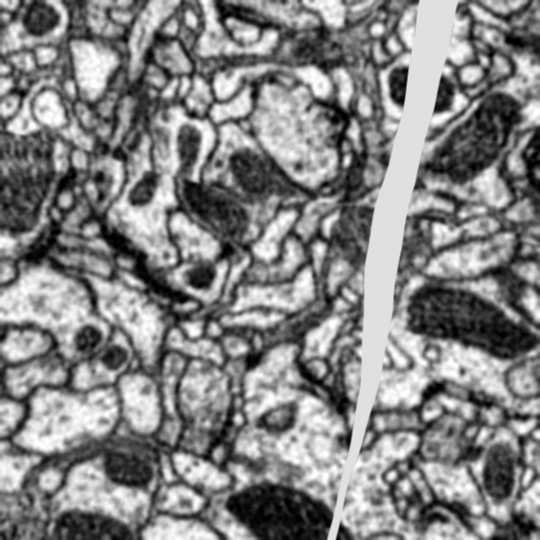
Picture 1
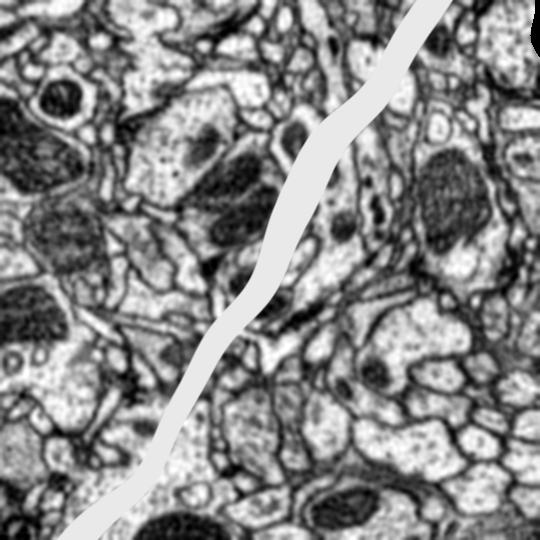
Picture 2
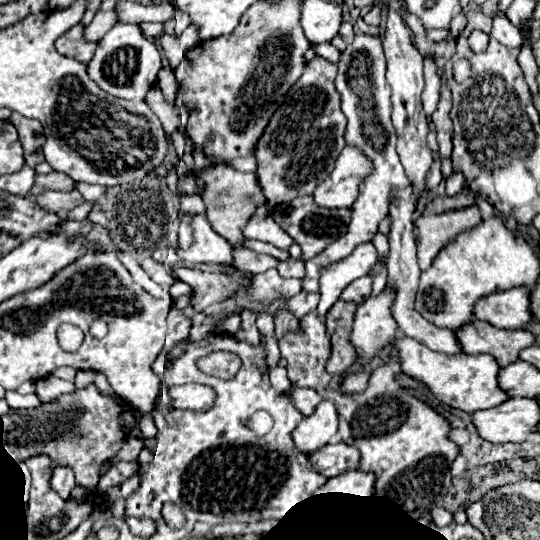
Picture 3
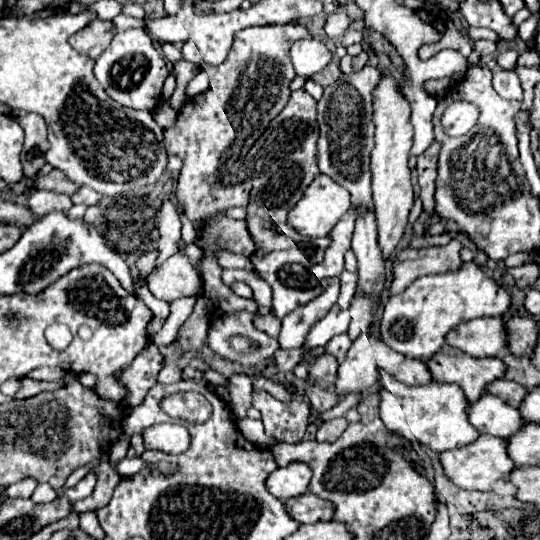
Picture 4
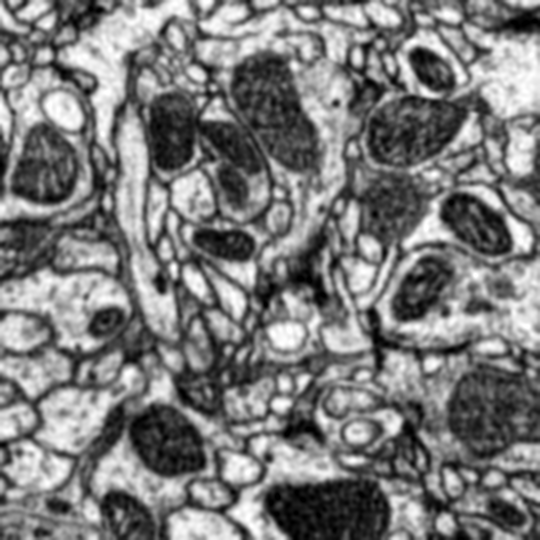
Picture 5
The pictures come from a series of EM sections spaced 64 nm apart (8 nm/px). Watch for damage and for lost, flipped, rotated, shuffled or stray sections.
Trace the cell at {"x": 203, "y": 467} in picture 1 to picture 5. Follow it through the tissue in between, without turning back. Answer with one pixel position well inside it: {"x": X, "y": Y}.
{"x": 235, "y": 470}

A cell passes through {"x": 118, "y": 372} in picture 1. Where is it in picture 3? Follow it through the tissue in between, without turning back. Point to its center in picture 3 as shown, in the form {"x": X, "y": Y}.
{"x": 403, "y": 272}

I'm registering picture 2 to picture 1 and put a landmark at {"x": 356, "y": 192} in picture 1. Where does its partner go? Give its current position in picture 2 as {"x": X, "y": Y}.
{"x": 107, "y": 196}

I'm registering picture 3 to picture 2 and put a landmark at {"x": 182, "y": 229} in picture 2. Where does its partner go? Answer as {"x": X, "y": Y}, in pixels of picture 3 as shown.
{"x": 248, "y": 175}

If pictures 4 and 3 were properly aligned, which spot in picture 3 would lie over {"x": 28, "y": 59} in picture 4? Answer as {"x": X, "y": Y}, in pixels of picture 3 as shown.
{"x": 17, "y": 67}

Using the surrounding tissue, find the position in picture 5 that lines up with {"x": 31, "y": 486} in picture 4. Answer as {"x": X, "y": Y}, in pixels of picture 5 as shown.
{"x": 504, "y": 477}

